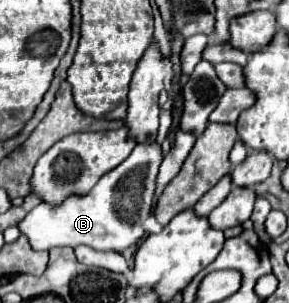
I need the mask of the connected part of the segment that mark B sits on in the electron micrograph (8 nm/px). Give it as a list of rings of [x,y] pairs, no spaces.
[[[158,143],[138,145],[126,161],[108,171],[90,193],[70,195],[60,205],[40,203],[18,225],[28,237],[32,249],[48,251],[54,247],[88,245],[100,251],[124,251],[140,241],[144,235],[142,221],[150,217],[150,203],[156,189],[156,175],[162,163],[162,149]]]

